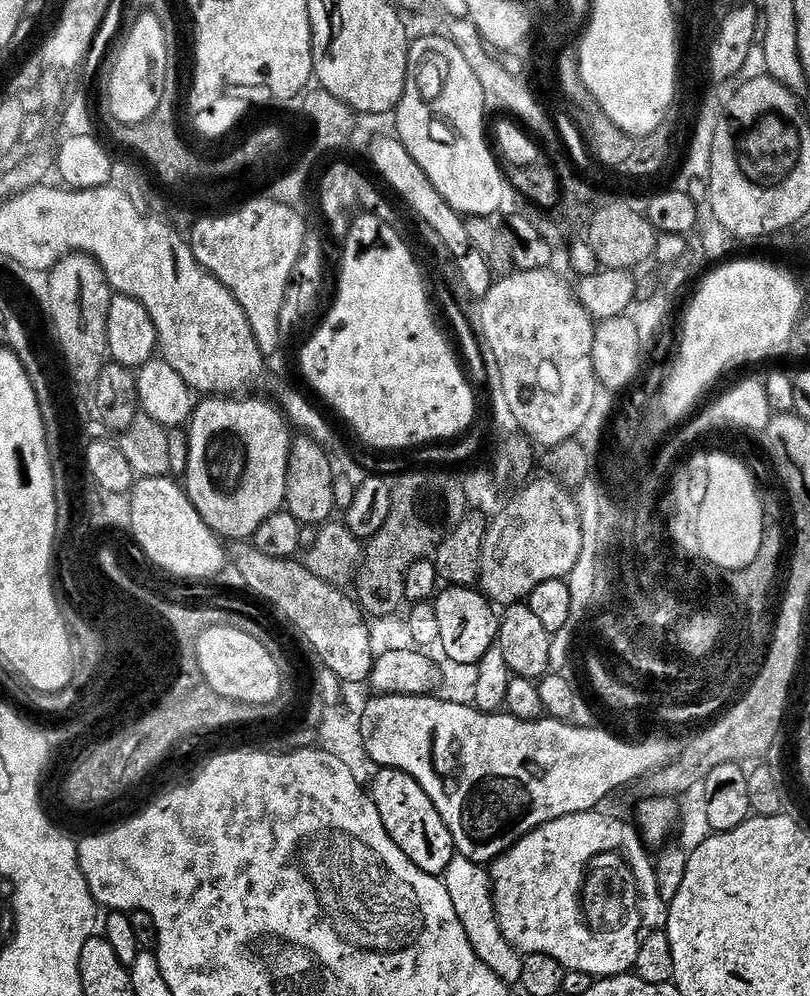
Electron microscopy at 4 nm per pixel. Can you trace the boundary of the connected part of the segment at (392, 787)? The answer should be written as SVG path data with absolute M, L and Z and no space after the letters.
M380 768L372 777L370 795L374 806L378 806L386 834L390 834L398 850L402 850L402 854L406 854L406 858L410 858L418 870L443 877L444 871L458 853L450 830L446 830L446 822L442 822L442 814L438 814L426 790L422 790L416 779L402 770Z

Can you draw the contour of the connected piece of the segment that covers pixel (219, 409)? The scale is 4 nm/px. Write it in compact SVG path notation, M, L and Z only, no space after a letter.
M248 394L243 398L235 395L209 395L195 405L186 428L189 438L187 494L206 526L228 542L244 542L255 537L258 526L262 526L270 514L285 507L286 474L294 432L288 418L273 401L272 405L270 401L259 400L252 395L256 394Z

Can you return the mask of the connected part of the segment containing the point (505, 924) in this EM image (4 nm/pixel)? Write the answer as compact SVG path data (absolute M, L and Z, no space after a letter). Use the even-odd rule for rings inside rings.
M593 810L590 812L575 812L574 814L570 814L569 816L563 816L562 818L558 818L557 820L551 820L550 822L546 822L540 828L535 828L533 832L527 832L518 843L514 845L513 848L508 849L508 851L503 852L497 860L492 861L490 865L490 875L492 877L492 894L496 901L496 917L498 918L498 922L502 926L502 934L506 938L506 942L510 942L516 948L516 951L521 954L544 954L549 955L550 958L554 958L561 964L561 966L567 970L569 973L572 972L581 972L584 976L592 976L591 978L607 978L609 976L623 976L626 973L629 973L632 969L635 969L636 959L638 958L638 950L640 949L640 942L642 939L641 934L647 933L649 930L655 929L657 927L656 924L661 923L662 917L666 912L666 903L659 896L658 892L658 880L655 877L656 865L654 863L653 857L650 855L649 849L645 847L643 840L641 840L641 833L637 831L635 827L631 824L628 825L624 820L615 820L612 816L607 816L604 813L604 810ZM602 848L608 848L608 856L610 858L616 858L616 856L622 856L624 858L624 868L628 870L628 874L630 874L630 880L632 880L632 886L634 886L634 908L636 908L636 924L632 926L630 922L622 922L622 924L596 924L596 922L592 922L592 918L590 918L590 914L588 914L588 910L584 910L584 906L582 906L582 866L586 864L586 872L588 872L588 876L586 876L586 880L590 878L590 868L592 868L592 862L594 860L588 860L594 852L598 852L598 850L602 850Z

